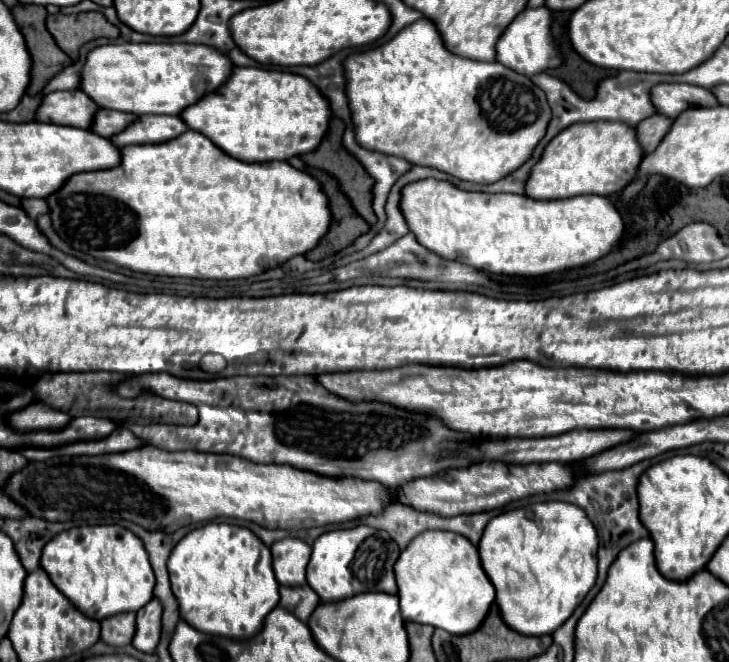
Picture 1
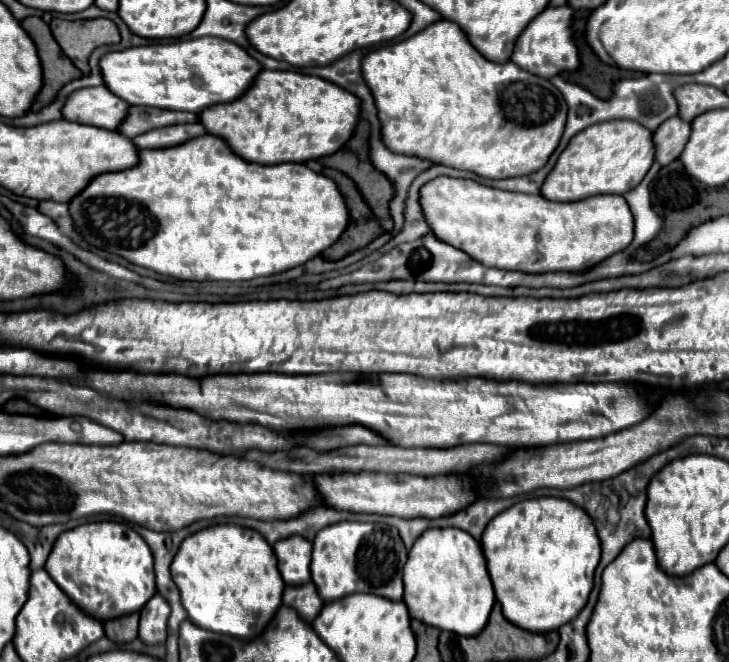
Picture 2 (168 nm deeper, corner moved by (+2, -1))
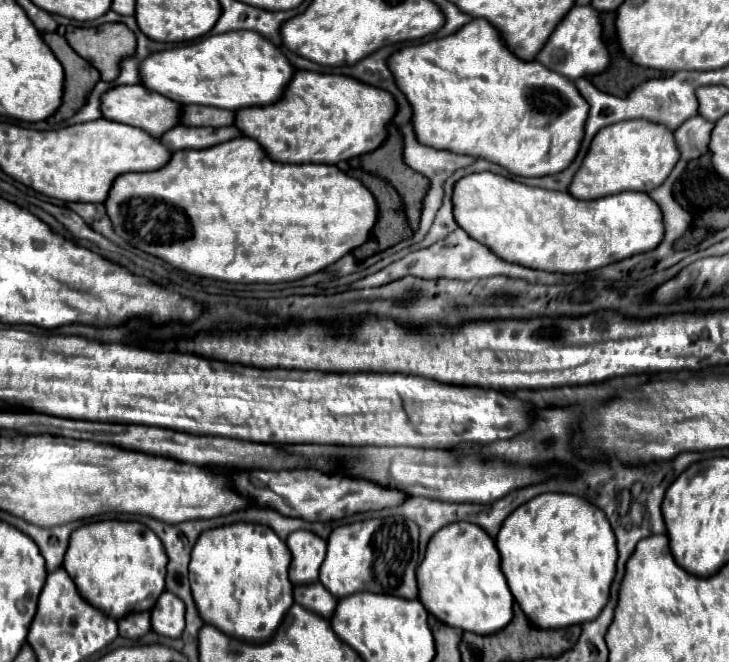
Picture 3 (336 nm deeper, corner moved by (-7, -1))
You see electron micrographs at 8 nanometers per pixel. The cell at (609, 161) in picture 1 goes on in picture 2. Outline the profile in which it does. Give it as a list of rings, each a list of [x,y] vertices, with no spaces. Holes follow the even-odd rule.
[[[636,121],[598,123],[594,127],[588,127],[586,131],[580,131],[570,141],[570,145],[562,151],[556,167],[552,169],[546,183],[542,185],[542,195],[546,195],[546,199],[554,199],[554,201],[578,201],[578,199],[586,199],[586,197],[592,197],[592,195],[598,195],[598,193],[624,195],[644,179],[644,175],[648,173],[652,163],[654,163],[652,131],[648,131],[646,127],[642,127]]]

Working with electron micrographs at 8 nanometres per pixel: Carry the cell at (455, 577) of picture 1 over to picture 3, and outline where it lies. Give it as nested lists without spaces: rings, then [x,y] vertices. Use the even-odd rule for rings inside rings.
[[[463,521],[451,523],[443,529],[439,529],[431,537],[431,543],[427,545],[425,559],[421,561],[419,571],[417,571],[419,601],[423,603],[423,607],[427,607],[427,611],[431,615],[435,615],[439,621],[443,621],[451,627],[479,633],[479,635],[497,633],[513,617],[513,595],[507,587],[507,581],[505,581],[499,561],[501,559],[499,559],[499,551],[495,547],[495,541],[481,527],[475,527],[473,523],[463,523]]]

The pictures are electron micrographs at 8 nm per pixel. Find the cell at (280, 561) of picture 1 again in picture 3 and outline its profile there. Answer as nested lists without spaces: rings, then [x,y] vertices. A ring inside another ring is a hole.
[[[295,531],[287,539],[291,551],[289,579],[293,585],[319,581],[319,567],[325,559],[327,541],[313,535],[311,531]]]

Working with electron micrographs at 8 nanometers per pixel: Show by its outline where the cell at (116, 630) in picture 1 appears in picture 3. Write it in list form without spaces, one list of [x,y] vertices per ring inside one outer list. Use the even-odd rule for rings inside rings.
[[[131,613],[119,621],[119,635],[127,639],[139,639],[151,629],[151,613]]]

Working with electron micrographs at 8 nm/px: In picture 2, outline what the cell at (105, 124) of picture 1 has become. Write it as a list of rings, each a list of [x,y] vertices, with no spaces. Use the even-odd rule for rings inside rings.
[[[130,107],[128,119],[120,125],[120,133],[134,139],[134,135],[140,135],[144,131],[164,127],[164,125],[178,125],[178,123],[196,123],[196,113],[182,113],[182,111],[162,111],[154,107]]]

